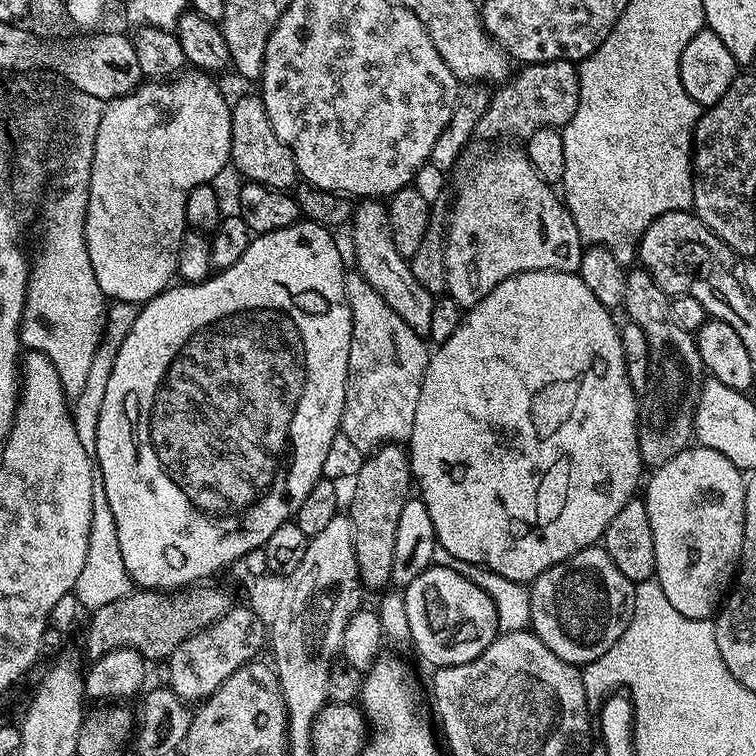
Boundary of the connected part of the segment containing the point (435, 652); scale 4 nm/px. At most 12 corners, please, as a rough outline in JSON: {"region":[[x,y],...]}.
{"region":[[450,566],[402,595],[411,647],[433,669],[478,658],[494,602]]}

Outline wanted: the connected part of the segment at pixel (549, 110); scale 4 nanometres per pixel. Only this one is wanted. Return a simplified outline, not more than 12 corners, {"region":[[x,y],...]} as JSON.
{"region":[[573,61],[525,64],[492,92],[477,141],[526,142],[574,118]]}

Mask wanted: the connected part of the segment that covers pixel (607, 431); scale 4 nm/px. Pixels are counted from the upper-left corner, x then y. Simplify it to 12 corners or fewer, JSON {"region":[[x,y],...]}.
{"region":[[530,270],[429,355],[437,545],[527,585],[637,495],[613,313]]}

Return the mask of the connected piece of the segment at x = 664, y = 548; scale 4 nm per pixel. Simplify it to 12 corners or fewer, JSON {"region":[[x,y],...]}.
{"region":[[689,446],[643,502],[670,606],[715,617],[744,545],[745,473]]}

